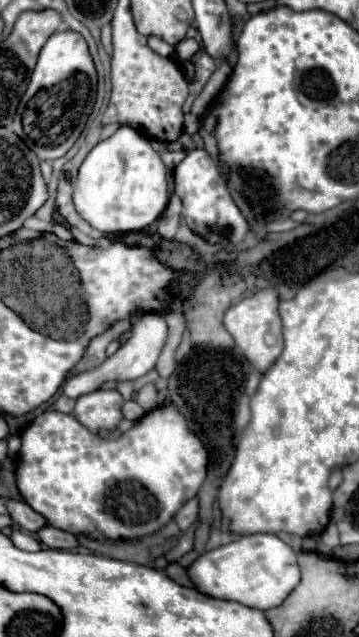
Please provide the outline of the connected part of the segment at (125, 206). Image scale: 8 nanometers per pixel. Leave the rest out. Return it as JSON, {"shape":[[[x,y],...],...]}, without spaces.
{"shape":[[[129,125],[119,127],[109,139],[99,141],[79,167],[75,183],[75,209],[103,233],[141,231],[149,227],[169,203],[167,169],[149,139]]]}

